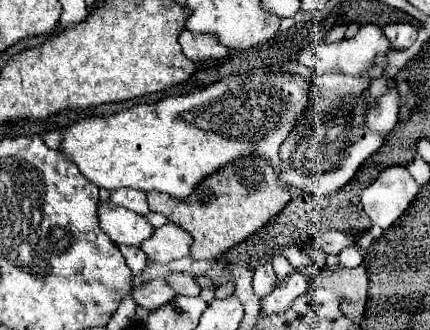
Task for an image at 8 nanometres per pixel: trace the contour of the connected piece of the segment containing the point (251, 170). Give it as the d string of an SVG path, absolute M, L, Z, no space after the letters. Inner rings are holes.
M252 157L252 165L226 165L224 169L210 173L208 177L204 177L204 181L200 181L200 185L196 185L196 189L192 191L188 201L168 197L166 193L154 193L154 191L148 193L148 203L150 203L152 211L166 215L172 223L180 225L194 237L194 243L190 247L190 255L194 259L220 257L230 247L242 243L254 231L264 227L272 217L276 217L288 205L288 201L290 201L290 189L278 181L272 165L268 165L268 161L264 161L264 157Z

